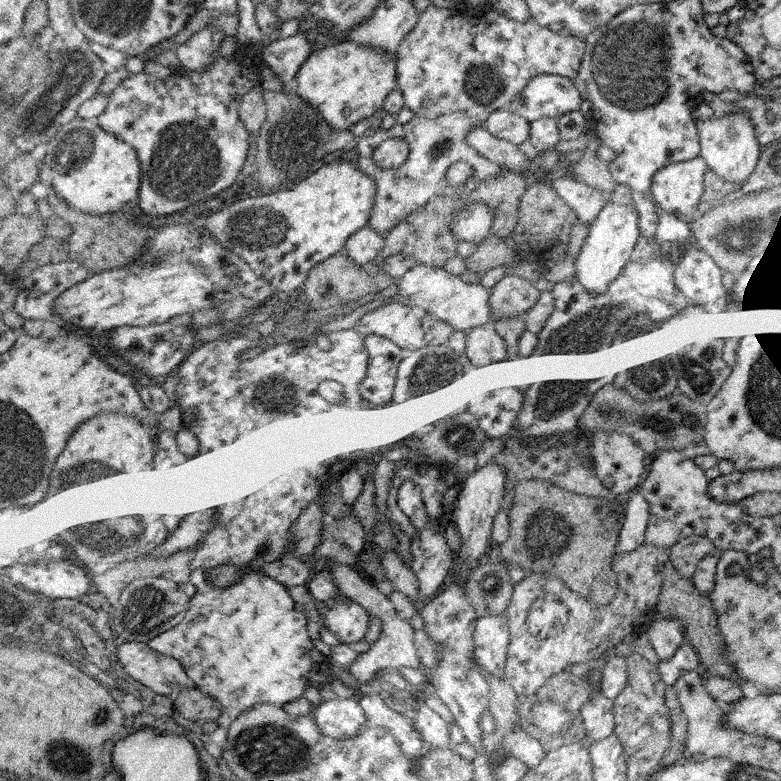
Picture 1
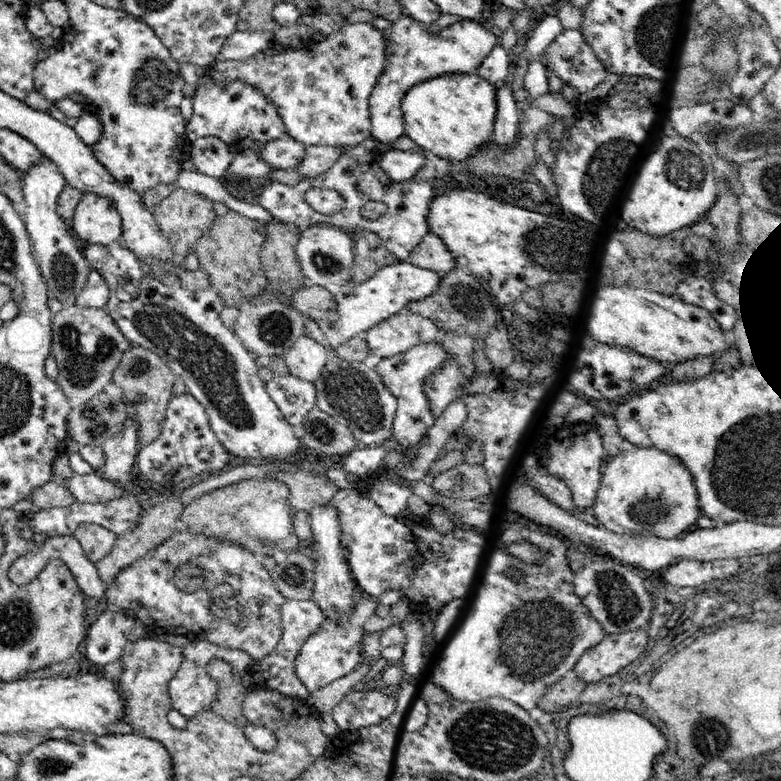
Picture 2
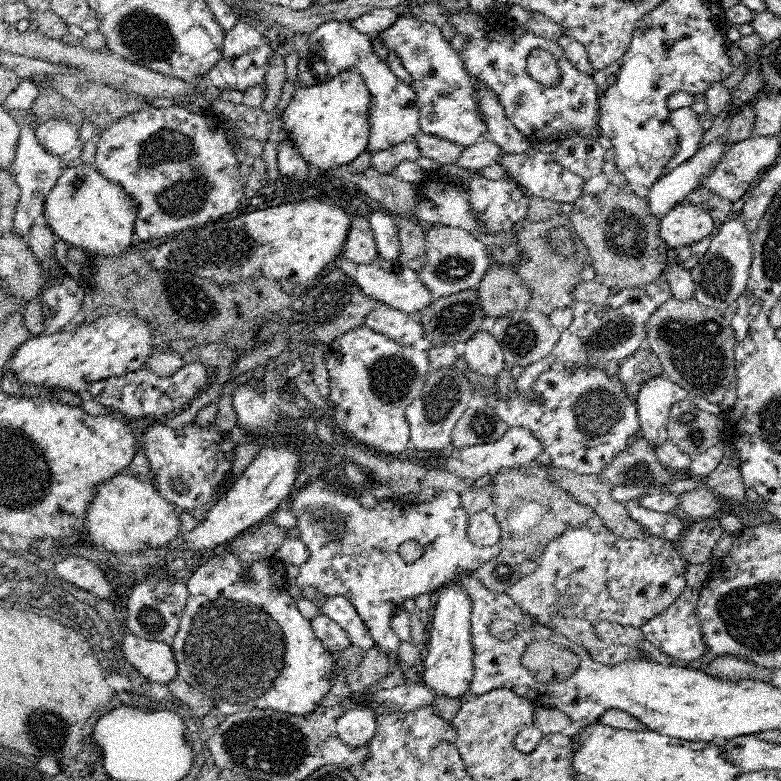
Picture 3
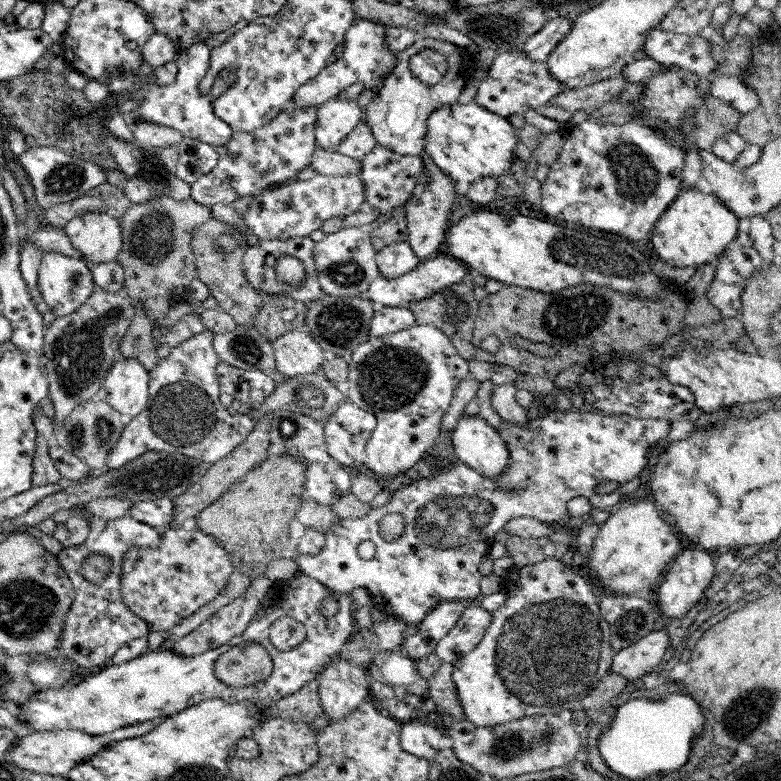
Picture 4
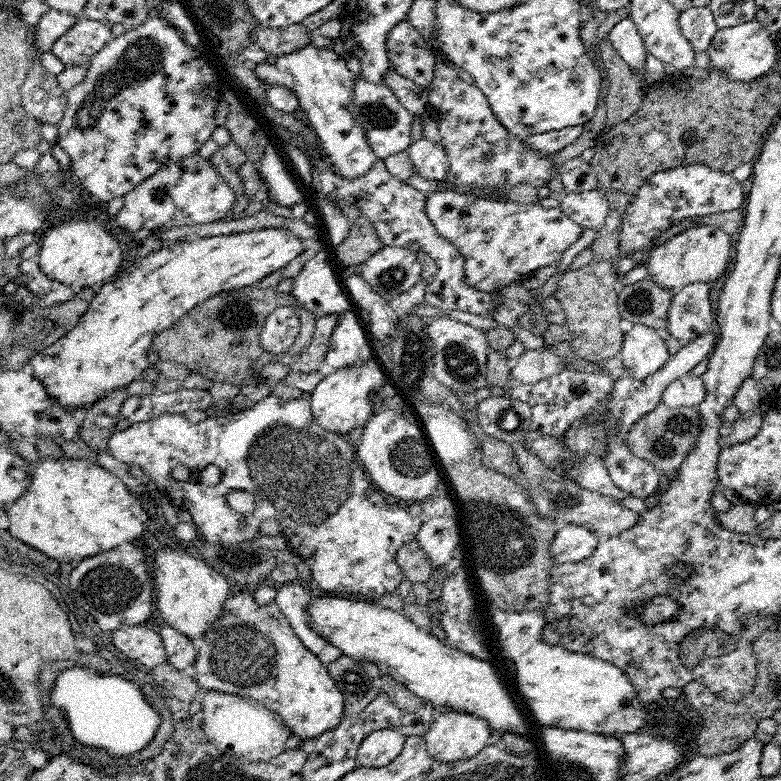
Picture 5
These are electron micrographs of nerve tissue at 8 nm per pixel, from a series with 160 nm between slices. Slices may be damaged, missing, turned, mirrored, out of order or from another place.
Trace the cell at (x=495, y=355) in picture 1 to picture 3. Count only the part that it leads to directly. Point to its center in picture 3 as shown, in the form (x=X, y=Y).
(x=483, y=353)

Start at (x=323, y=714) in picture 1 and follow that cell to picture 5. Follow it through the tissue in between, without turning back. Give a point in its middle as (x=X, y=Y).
(x=382, y=747)

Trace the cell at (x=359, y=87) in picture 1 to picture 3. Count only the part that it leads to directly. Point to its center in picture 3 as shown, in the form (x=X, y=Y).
(x=329, y=124)

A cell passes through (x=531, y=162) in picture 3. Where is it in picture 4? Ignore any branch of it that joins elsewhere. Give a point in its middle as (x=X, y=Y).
(x=248, y=163)

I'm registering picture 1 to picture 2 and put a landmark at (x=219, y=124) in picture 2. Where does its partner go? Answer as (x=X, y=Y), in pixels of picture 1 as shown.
(x=561, y=102)

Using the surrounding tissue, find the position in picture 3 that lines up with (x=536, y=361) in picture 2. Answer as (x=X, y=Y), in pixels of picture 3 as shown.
(x=268, y=352)

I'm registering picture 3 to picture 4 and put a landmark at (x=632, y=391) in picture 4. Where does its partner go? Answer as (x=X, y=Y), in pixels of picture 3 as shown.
(x=148, y=391)

